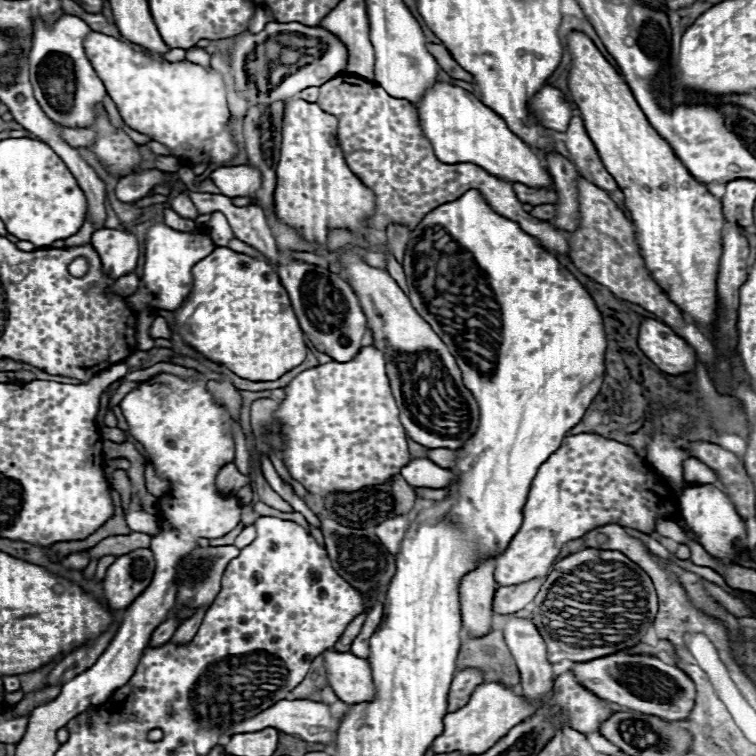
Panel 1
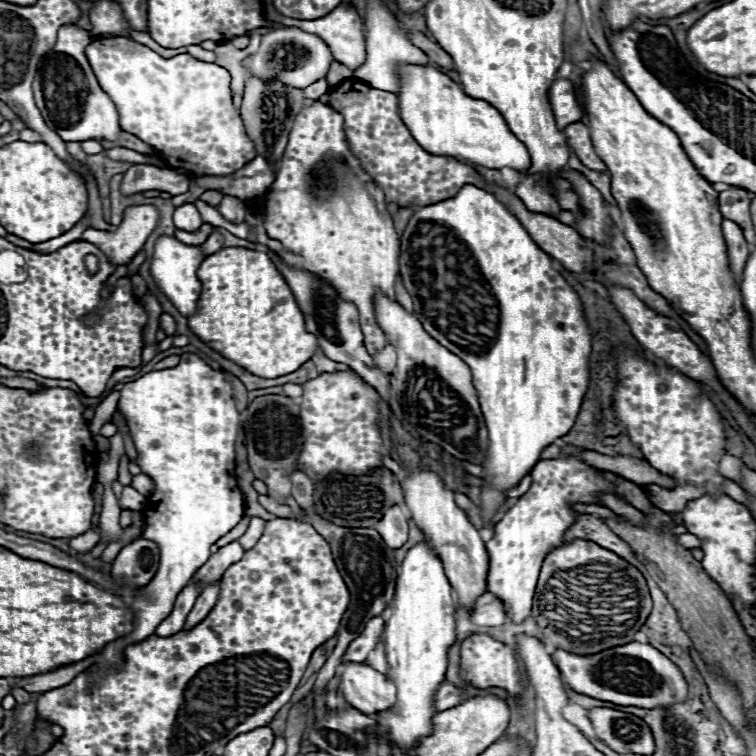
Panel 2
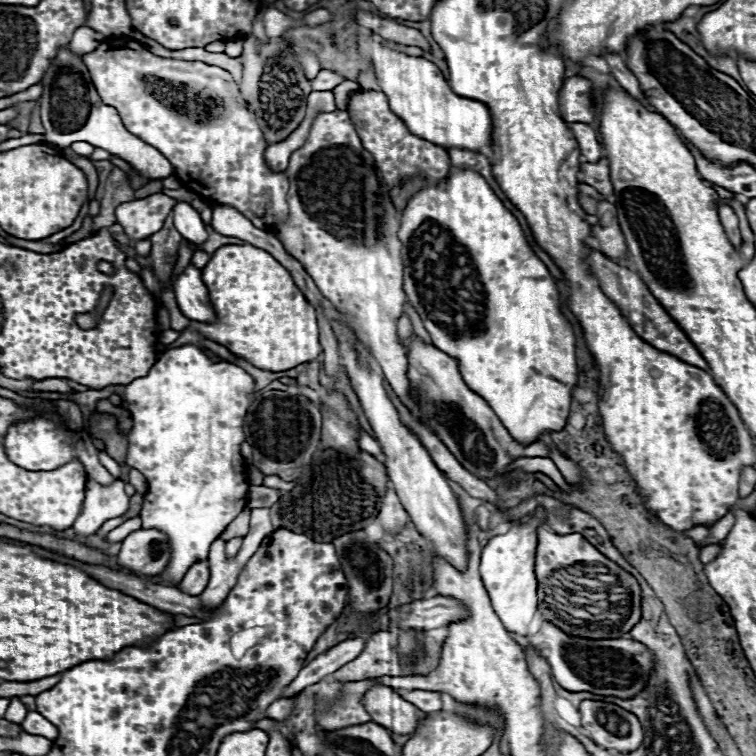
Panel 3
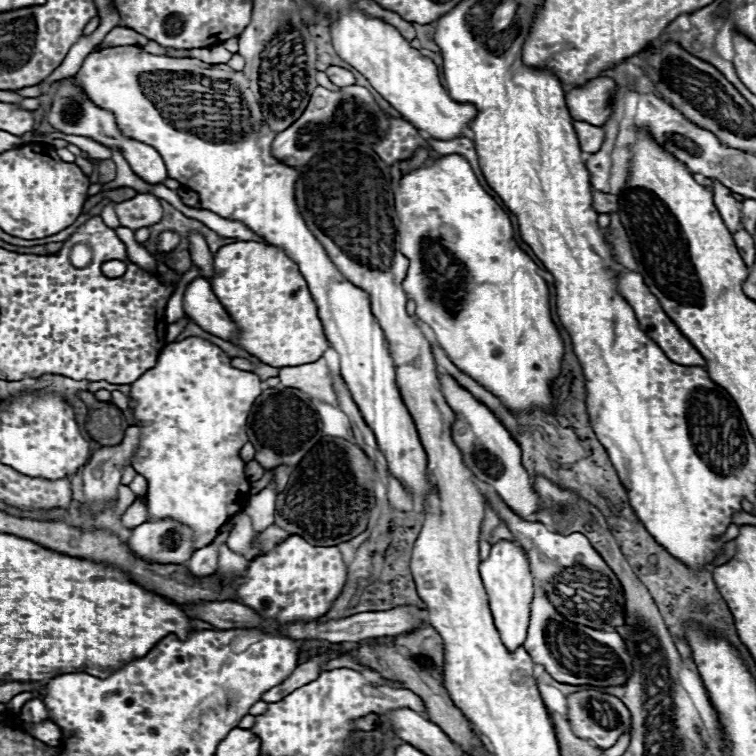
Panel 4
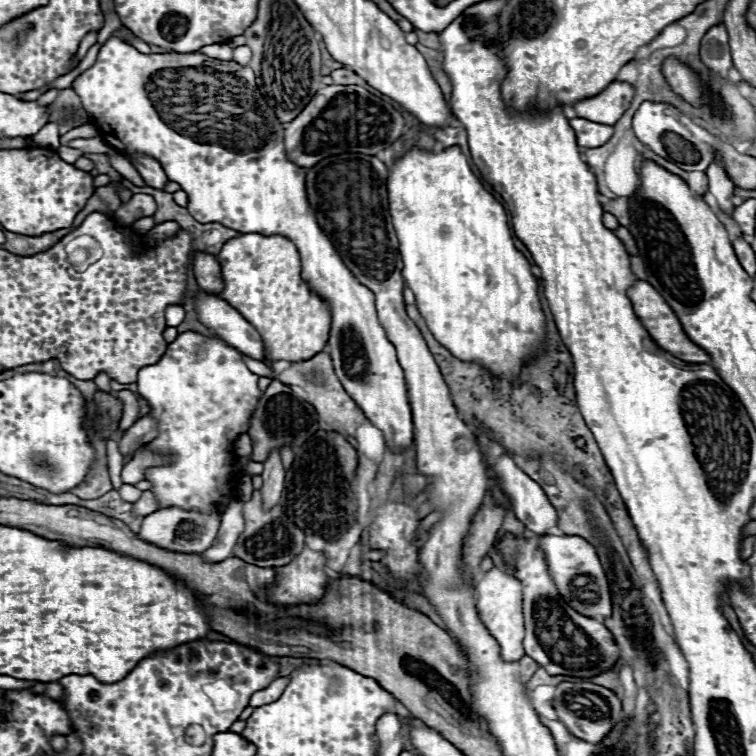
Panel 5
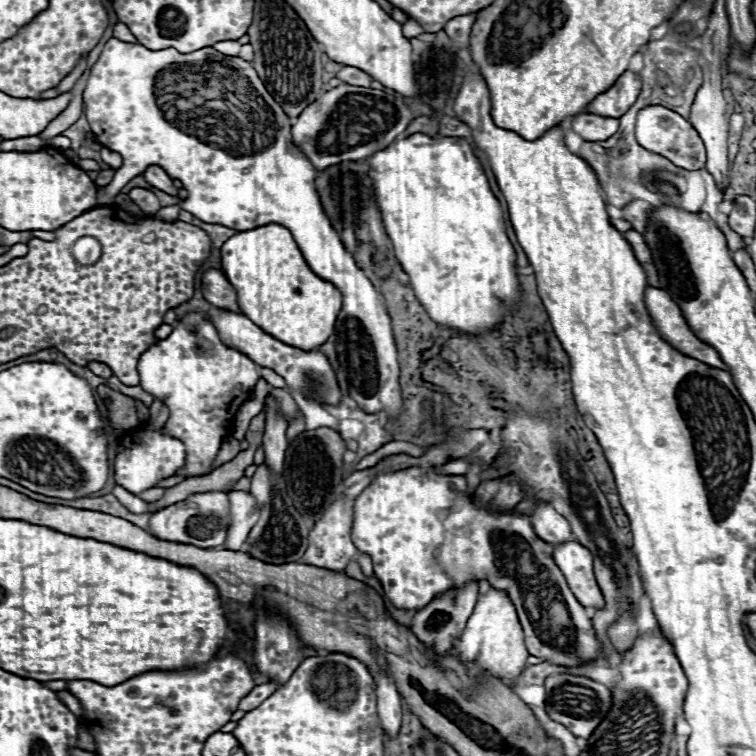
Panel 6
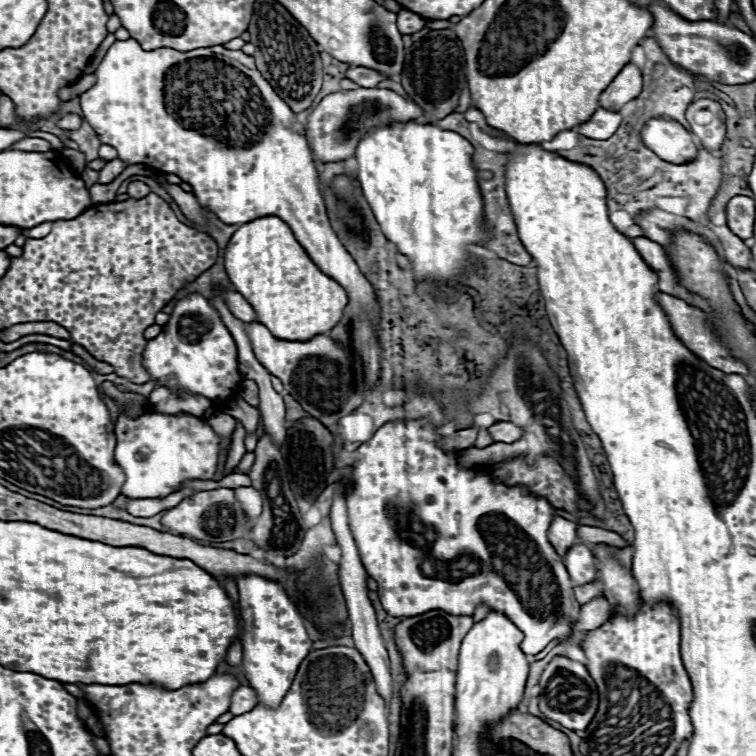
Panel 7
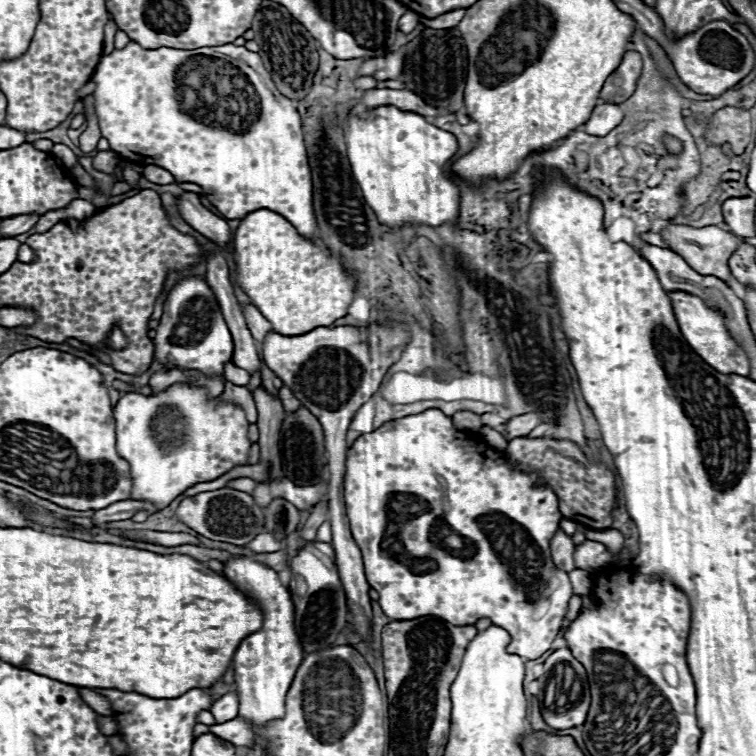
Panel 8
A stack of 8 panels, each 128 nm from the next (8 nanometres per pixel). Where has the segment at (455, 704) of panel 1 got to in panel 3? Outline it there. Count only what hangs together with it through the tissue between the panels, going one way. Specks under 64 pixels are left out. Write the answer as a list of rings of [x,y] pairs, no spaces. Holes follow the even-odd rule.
[[[402,690],[400,696],[408,702],[412,702],[416,708],[420,708],[426,714],[438,712],[442,708],[442,698],[440,692],[426,692],[426,690]]]

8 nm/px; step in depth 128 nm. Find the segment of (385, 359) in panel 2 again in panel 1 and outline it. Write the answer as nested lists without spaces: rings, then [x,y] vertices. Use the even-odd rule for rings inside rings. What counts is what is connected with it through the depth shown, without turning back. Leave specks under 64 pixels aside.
[[[374,346],[362,348],[360,354],[354,360],[350,360],[350,362],[328,362],[328,364],[304,370],[284,390],[286,390],[286,398],[282,400],[280,408],[276,410],[276,418],[278,418],[280,426],[282,426],[282,438],[284,438],[284,444],[286,444],[286,448],[284,448],[284,464],[286,464],[288,472],[292,474],[292,478],[302,482],[308,492],[318,494],[318,496],[326,496],[330,492],[354,492],[354,490],[360,490],[364,486],[384,484],[388,478],[400,474],[400,468],[404,468],[408,464],[410,456],[408,456],[406,434],[404,434],[404,426],[400,424],[398,406],[394,402],[394,396],[392,396],[392,390],[390,390],[390,382],[388,382],[386,370],[384,370],[384,354],[380,354],[380,350],[376,350]]]

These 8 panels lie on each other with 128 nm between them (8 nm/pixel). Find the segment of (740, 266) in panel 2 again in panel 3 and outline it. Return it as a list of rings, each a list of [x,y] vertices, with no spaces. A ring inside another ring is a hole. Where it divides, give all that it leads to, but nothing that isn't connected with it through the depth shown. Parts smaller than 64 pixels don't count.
[[[718,202],[718,214],[720,214],[720,222],[722,222],[722,226],[724,226],[730,242],[732,242],[736,248],[740,248],[740,242],[742,242],[742,240],[740,240],[740,230],[738,230],[738,216],[736,216],[736,212],[734,212],[726,202]]]

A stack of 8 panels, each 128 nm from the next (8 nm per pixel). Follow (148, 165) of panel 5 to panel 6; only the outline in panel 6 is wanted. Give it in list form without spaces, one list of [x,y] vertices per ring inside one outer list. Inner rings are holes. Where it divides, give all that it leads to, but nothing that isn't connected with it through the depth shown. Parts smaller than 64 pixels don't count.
[[[148,166],[148,170],[142,174],[146,178],[148,184],[152,184],[154,188],[170,194],[170,196],[178,196],[178,190],[172,184],[172,178],[160,168],[160,166]]]

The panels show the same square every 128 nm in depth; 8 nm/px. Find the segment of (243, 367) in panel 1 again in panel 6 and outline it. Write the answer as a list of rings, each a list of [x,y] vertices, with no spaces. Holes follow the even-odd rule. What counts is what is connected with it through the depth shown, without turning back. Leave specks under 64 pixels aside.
[[[266,224],[234,234],[222,246],[222,272],[238,294],[242,314],[276,340],[300,350],[314,350],[334,332],[342,294],[308,268],[288,228]]]

